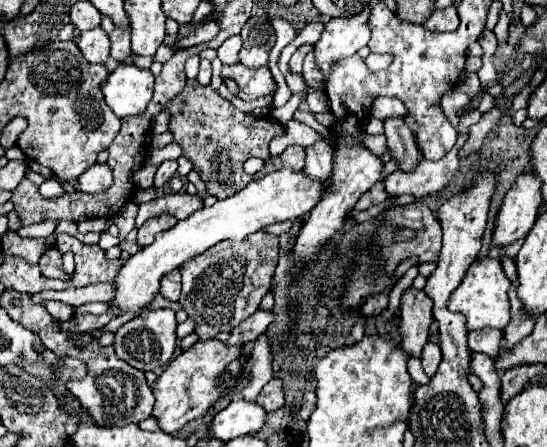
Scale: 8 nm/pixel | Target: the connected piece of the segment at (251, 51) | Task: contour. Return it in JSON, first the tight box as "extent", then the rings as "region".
{"extent":[240,17,276,69],"region":[[[252,17],[244,23],[242,31],[242,51],[240,51],[240,63],[258,69],[268,63],[268,53],[276,41],[272,23],[264,17]]]}

